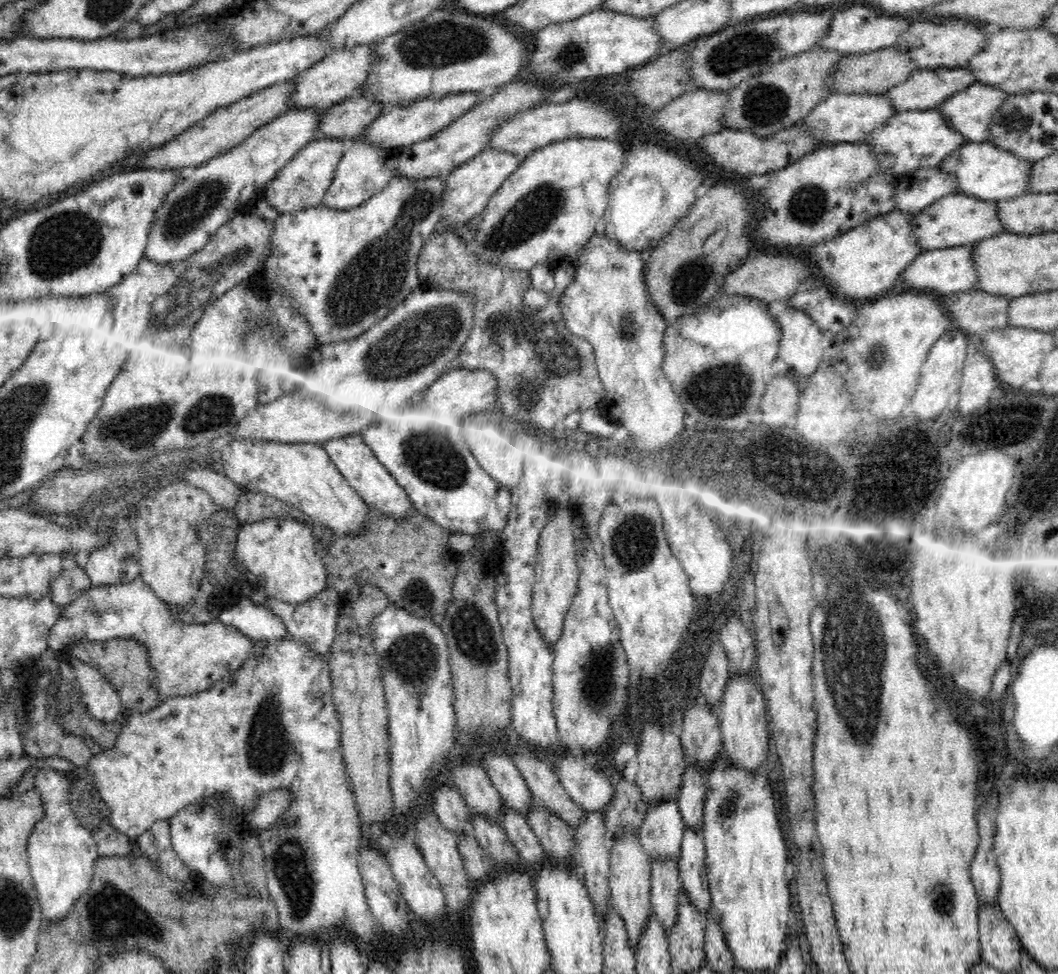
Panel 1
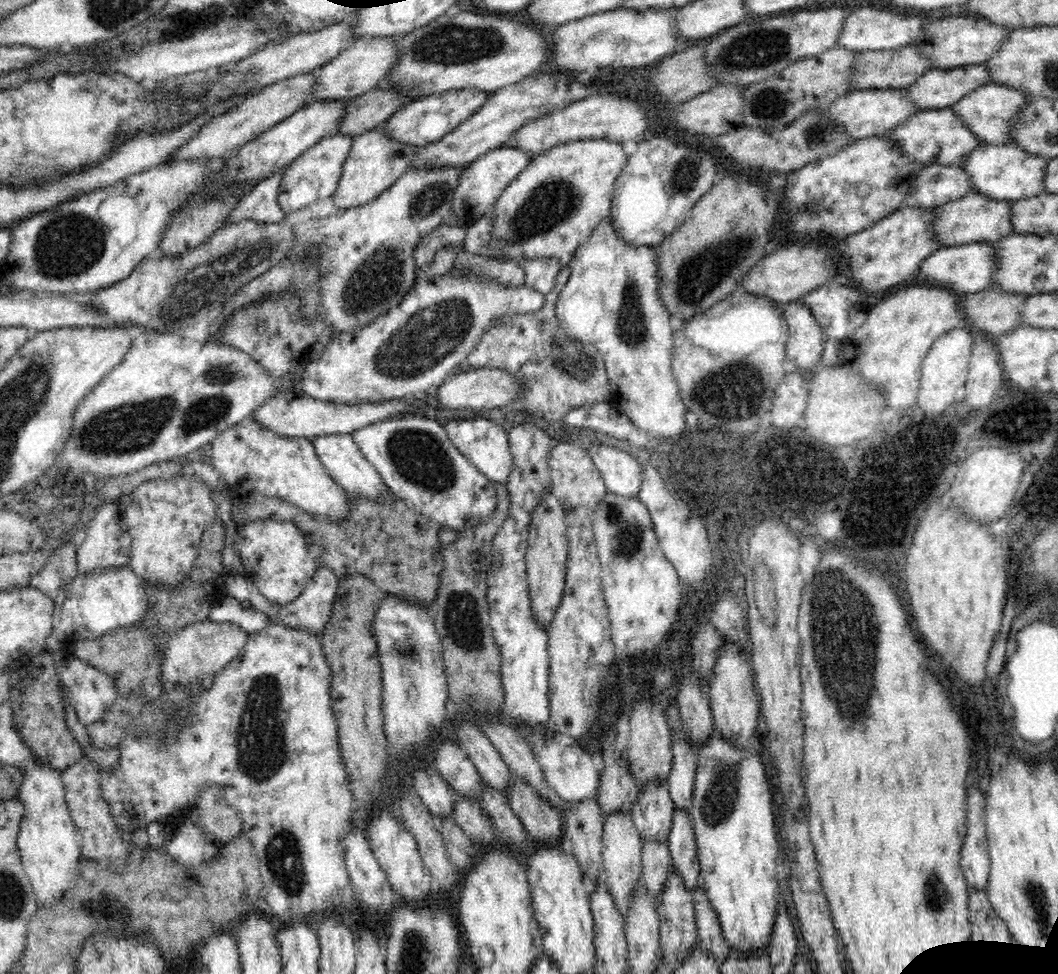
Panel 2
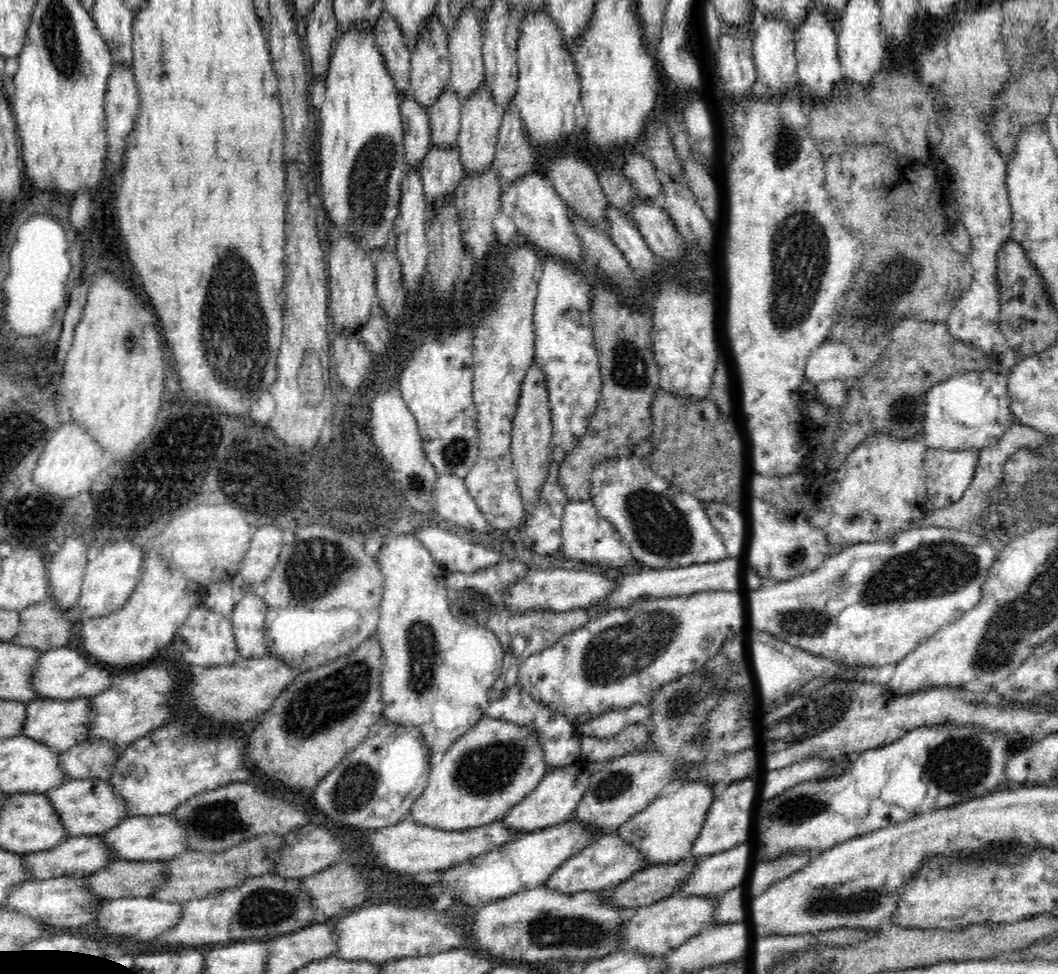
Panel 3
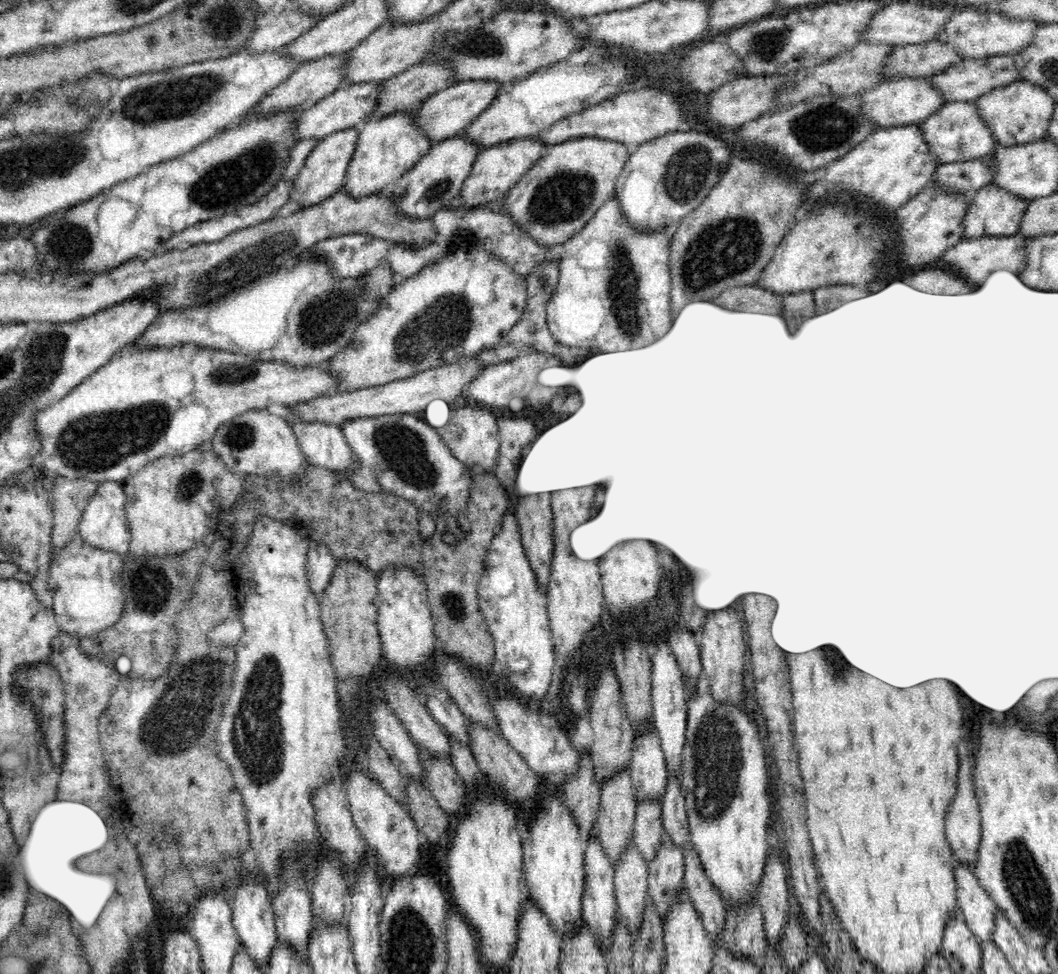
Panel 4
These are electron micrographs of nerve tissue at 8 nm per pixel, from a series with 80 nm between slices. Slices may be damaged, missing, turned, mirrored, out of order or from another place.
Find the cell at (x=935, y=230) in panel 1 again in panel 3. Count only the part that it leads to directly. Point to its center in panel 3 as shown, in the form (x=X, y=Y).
(x=59, y=724)

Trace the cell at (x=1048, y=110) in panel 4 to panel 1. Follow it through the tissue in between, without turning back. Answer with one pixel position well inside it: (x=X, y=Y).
(x=971, y=113)

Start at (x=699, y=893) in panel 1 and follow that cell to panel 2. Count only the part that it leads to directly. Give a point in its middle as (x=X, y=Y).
(x=682, y=843)

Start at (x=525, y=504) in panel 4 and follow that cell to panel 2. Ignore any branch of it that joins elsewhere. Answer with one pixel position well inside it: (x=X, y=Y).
(x=547, y=542)

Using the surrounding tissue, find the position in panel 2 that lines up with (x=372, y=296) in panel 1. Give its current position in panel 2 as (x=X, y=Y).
(x=377, y=297)

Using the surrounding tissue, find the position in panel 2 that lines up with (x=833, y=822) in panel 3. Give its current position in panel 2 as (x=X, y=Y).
(x=183, y=178)

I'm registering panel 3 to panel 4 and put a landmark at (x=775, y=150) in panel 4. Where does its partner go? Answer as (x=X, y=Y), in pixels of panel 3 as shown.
(x=262, y=804)

